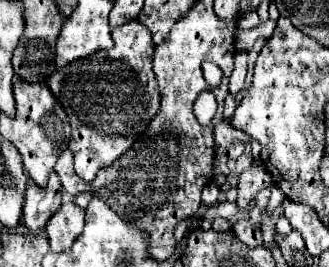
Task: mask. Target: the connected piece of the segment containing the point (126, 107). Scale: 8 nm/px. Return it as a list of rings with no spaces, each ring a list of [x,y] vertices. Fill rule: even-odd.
[[[127,22],[113,32],[115,46],[101,54],[91,54],[83,62],[73,62],[57,70],[47,80],[49,90],[69,116],[69,150],[75,156],[75,172],[83,180],[93,180],[99,168],[109,166],[127,152],[147,128],[159,108],[159,88],[151,68],[153,42],[151,32],[141,22]]]

